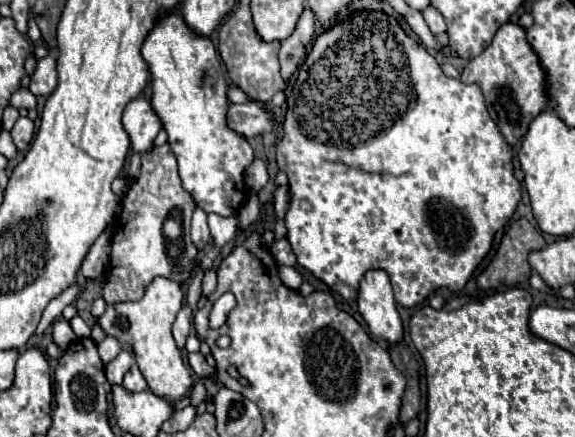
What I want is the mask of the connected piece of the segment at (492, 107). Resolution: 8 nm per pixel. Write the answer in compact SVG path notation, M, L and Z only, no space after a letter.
M515 22L503 24L497 30L493 42L479 56L469 60L469 64L461 72L461 82L477 84L483 90L487 110L491 118L497 122L509 146L519 144L523 134L527 134L527 126L531 124L531 120L547 108L549 98L545 94L543 80L545 74L543 68L539 66L539 58L529 46L525 30Z

